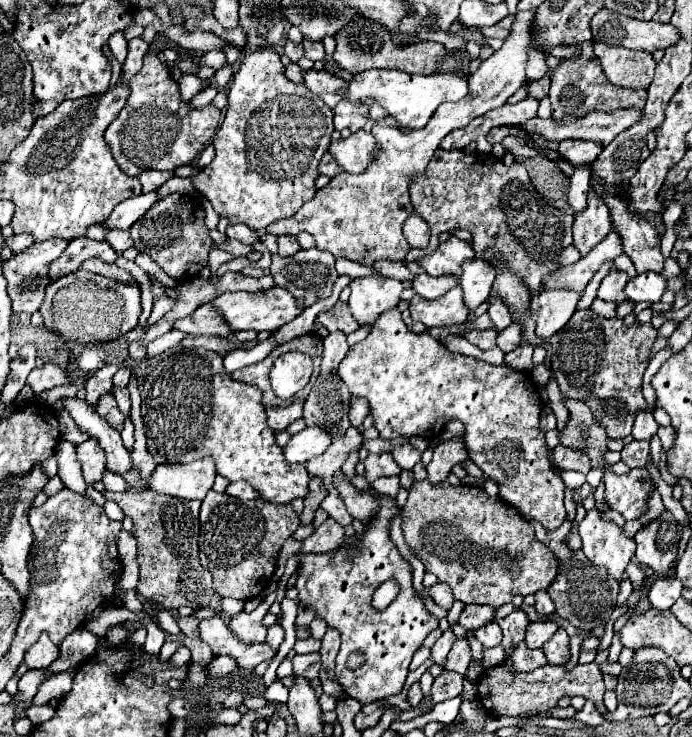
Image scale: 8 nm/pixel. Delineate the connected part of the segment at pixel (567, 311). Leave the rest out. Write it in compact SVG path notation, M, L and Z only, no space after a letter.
M544 290L532 296L532 316L536 316L536 334L540 338L550 338L576 312L576 304L582 294L574 290Z

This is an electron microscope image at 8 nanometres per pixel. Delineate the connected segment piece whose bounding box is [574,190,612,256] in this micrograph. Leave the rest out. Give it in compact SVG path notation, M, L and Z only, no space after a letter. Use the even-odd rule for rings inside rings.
M592 190L588 194L588 208L576 216L574 220L574 246L580 252L580 256L586 256L596 244L600 244L608 234L612 232L612 224L610 224L610 216L608 216L608 208L604 208L602 200L596 200L592 196Z

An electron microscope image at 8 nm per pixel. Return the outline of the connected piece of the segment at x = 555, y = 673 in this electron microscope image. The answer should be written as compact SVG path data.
M596 662L590 664L576 664L572 670L566 670L564 666L544 666L536 668L536 672L526 674L512 674L504 666L494 666L490 670L484 670L478 680L478 696L488 714L492 716L524 716L524 714L540 714L548 712L552 708L558 708L558 700L568 696L582 696L598 708L598 712L604 712L604 682L602 672Z

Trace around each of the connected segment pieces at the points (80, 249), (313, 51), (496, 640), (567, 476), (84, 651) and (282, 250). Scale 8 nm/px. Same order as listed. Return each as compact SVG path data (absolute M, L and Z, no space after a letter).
M76 238L76 240L70 240L68 248L62 252L62 256L58 260L52 262L50 266L50 278L56 280L64 274L70 274L70 272L76 272L80 268L80 264L86 260L86 258L100 258L104 262L116 262L118 254L112 250L112 246L104 240L104 242L98 242L98 240L90 240L90 238Z
M310 40L302 42L304 46L304 56L310 60L324 60L326 62L326 54L324 54L324 46L322 44L312 44Z
M494 622L494 624L486 624L484 628L478 628L474 630L474 636L480 640L480 644L484 648L494 648L500 644L502 640L502 632L500 632L500 626Z
M562 471L561 476L566 488L575 490L586 482L586 476L580 472Z
M78 628L76 632L72 632L72 636L66 636L64 644L60 646L60 660L58 660L60 664L52 664L50 670L62 672L64 664L66 664L66 670L76 668L84 660L94 656L96 650L98 650L98 638L90 630Z
M280 236L278 238L278 254L280 256L292 256L300 250L296 236Z

